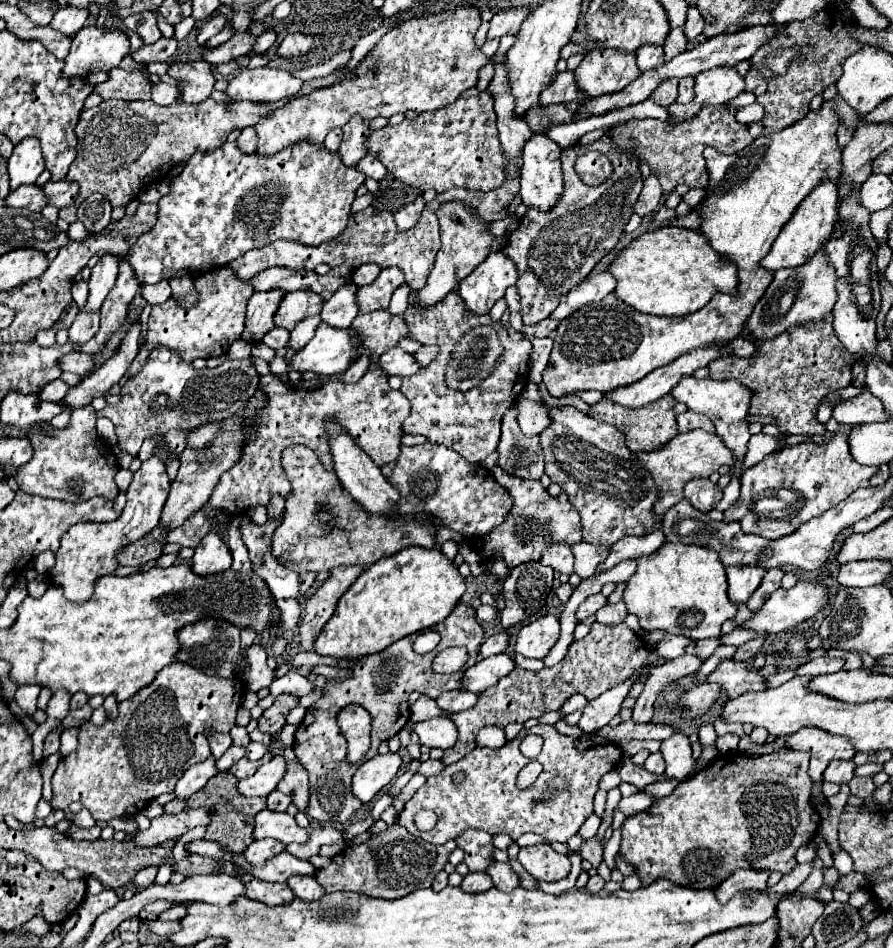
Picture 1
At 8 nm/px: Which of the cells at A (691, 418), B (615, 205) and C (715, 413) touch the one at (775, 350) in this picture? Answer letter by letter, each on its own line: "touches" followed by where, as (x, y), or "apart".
A: apart
B: apart
C: touches (740, 383)

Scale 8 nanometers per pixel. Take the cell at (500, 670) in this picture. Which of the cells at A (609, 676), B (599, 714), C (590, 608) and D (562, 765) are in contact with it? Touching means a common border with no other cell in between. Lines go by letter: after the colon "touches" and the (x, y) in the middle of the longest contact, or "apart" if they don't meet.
A: touches (497, 681)
B: apart
C: apart
D: apart

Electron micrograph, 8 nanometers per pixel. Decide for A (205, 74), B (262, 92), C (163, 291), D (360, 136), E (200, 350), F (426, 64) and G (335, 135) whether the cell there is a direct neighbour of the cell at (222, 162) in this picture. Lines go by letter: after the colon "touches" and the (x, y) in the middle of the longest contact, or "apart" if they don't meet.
A: apart
B: apart
C: touches (154, 283)
D: touches (343, 161)
E: touches (210, 269)
F: touches (290, 146)
G: touches (329, 151)

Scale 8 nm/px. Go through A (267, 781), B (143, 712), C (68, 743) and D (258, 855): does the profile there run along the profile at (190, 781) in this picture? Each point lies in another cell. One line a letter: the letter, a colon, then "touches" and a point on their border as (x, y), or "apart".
A: apart
B: touches (187, 768)
C: apart
D: apart

